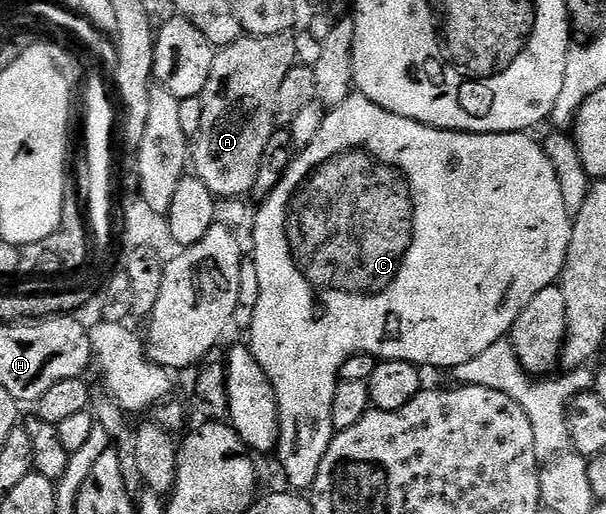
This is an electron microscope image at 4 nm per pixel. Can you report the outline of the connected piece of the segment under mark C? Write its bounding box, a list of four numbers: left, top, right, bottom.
[249,93,573,489]

